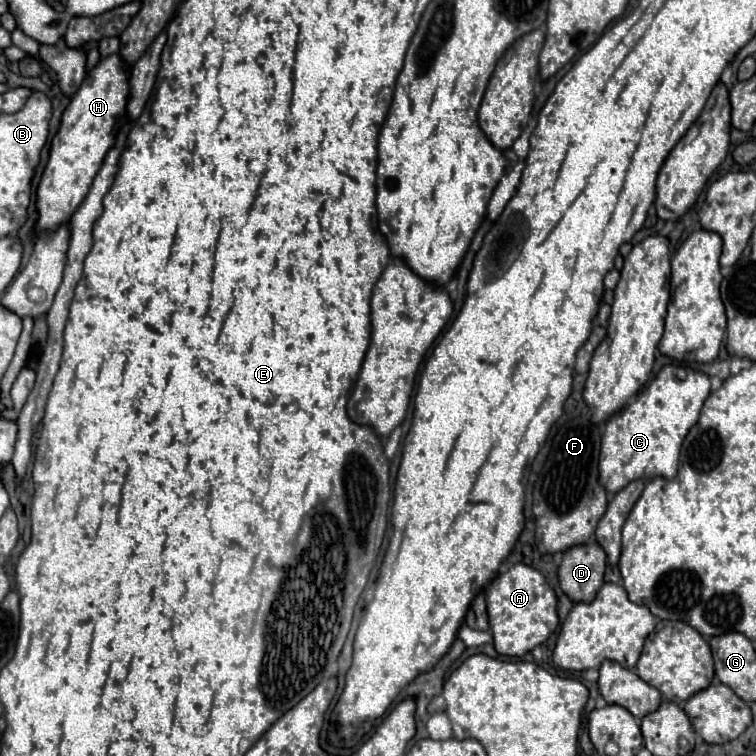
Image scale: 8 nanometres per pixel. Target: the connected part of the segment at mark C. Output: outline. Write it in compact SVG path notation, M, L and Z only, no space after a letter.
M673 366L661 368L655 380L641 394L637 394L637 398L633 398L625 410L615 414L605 424L599 454L601 486L615 494L639 478L661 476L673 480L677 476L681 444L689 428L695 426L695 420L699 420L699 412L703 408L703 400L709 396L709 390L709 376L703 372L687 368L687 378L679 380Z

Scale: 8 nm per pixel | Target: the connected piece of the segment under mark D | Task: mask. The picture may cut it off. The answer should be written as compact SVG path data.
M593 544L573 546L563 554L559 566L559 586L571 602L591 602L603 586L607 556L603 548Z

